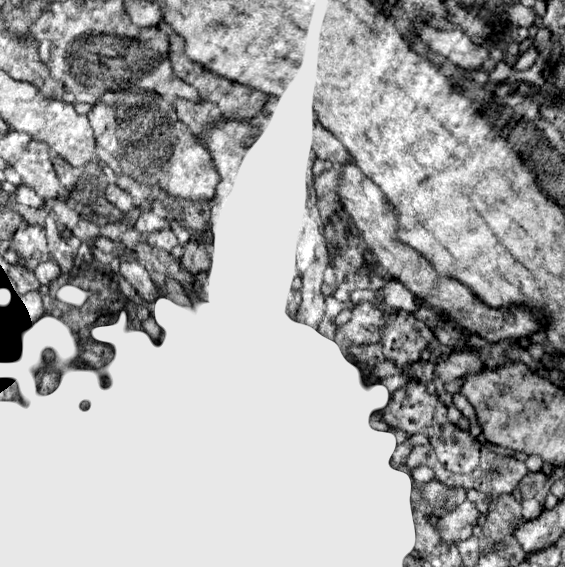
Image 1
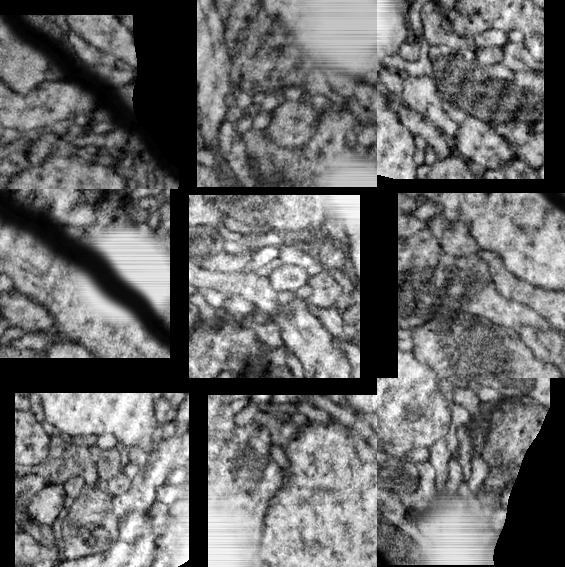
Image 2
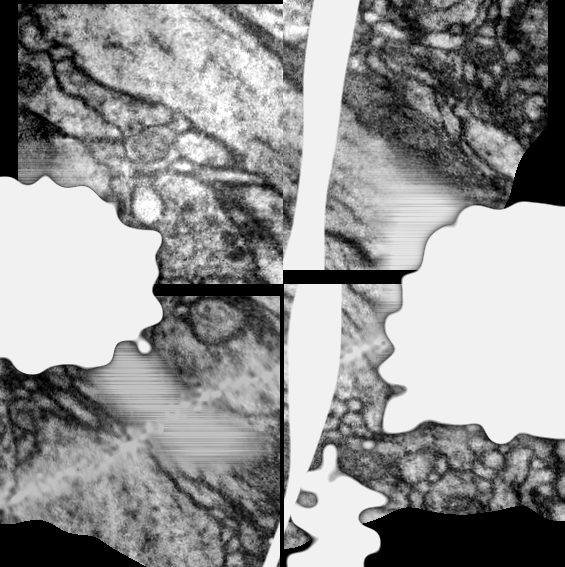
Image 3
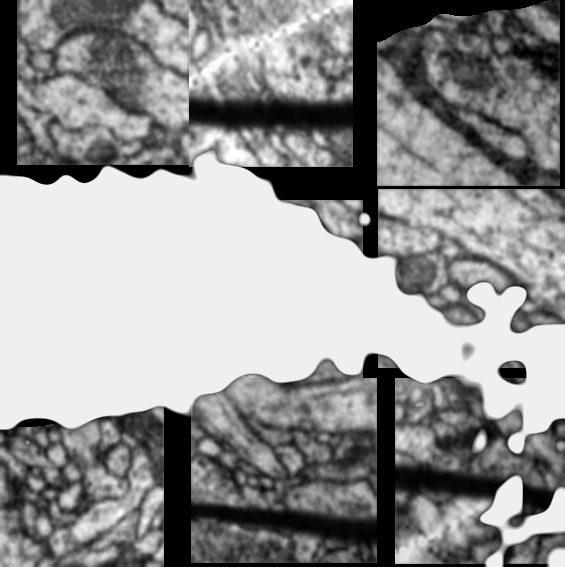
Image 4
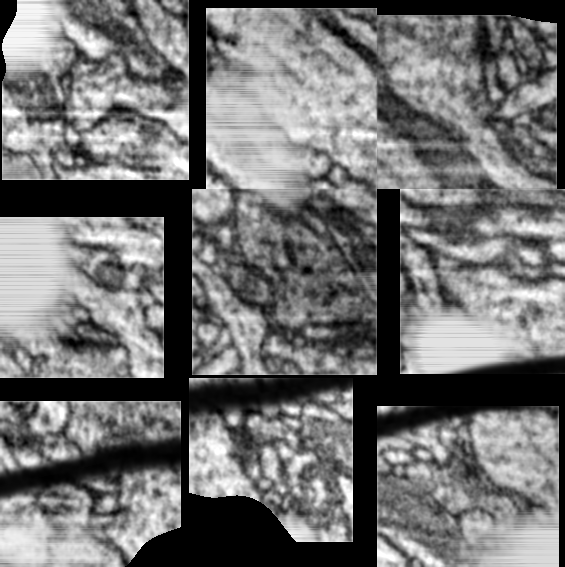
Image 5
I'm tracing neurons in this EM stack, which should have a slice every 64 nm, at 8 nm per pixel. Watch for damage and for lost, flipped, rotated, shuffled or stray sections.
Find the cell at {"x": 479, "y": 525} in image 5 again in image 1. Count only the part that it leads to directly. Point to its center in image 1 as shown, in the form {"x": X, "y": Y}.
{"x": 455, "y": 527}

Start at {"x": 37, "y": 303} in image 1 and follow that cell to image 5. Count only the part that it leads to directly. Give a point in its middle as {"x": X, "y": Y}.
{"x": 52, "y": 410}

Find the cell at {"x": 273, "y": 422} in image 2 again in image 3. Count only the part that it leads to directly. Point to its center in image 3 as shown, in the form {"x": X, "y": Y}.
{"x": 21, "y": 413}

